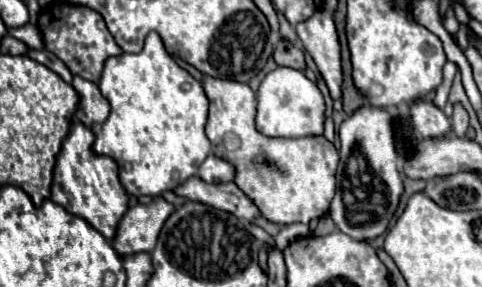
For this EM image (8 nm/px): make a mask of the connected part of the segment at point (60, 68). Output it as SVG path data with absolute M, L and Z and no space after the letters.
M28 50L28 56L32 58L32 60L36 60L36 62L40 62L40 64L44 64L46 68L50 68L52 72L56 72L64 82L72 82L72 74L70 74L70 70L64 66L64 62L60 62L52 52L48 52L48 50Z

